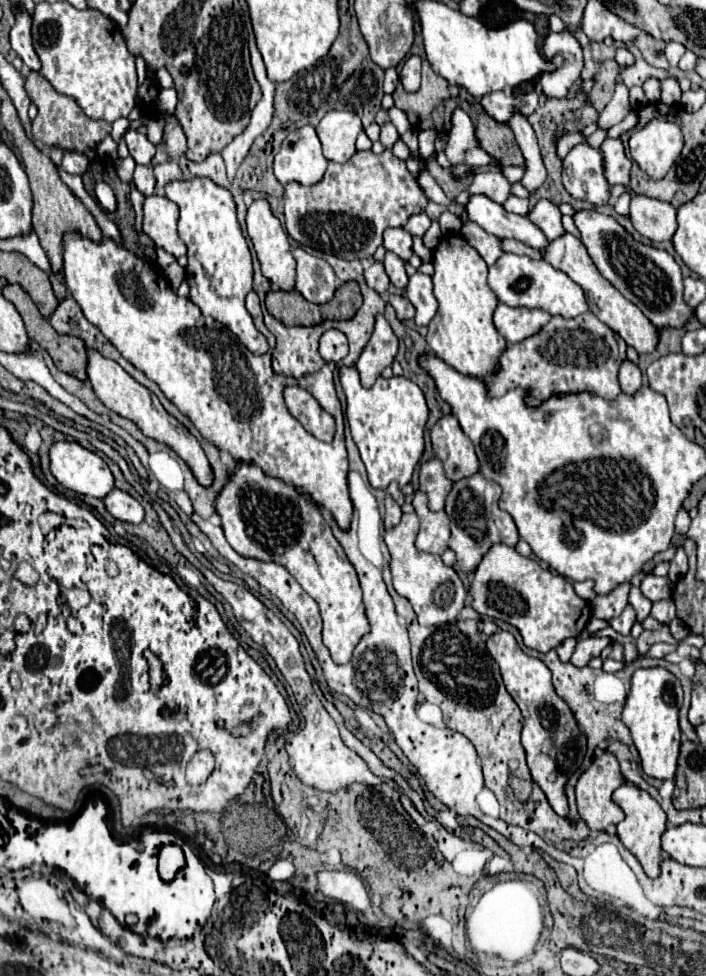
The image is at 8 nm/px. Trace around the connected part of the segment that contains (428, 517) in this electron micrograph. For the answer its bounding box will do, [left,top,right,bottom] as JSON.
[414,491,450,555]

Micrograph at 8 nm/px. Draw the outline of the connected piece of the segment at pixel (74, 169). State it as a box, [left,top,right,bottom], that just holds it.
[62,153,90,176]

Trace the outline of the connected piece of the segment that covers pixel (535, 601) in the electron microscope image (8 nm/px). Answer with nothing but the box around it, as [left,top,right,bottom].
[470,545,592,653]

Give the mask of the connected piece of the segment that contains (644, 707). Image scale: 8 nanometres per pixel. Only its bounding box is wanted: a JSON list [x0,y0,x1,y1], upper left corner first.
[622,667,682,779]

